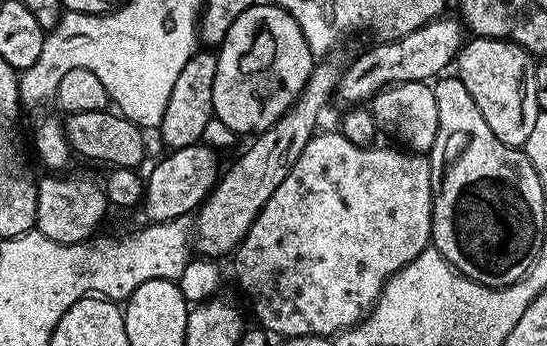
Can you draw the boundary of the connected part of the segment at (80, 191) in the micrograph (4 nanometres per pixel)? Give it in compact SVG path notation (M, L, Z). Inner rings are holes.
M48 173L37 182L37 221L35 230L41 231L50 241L59 243L82 243L97 234L96 226L110 211L108 198L104 196L99 182L84 175L69 173Z

